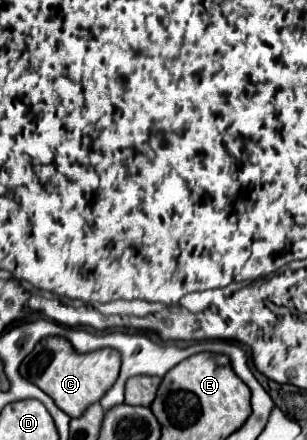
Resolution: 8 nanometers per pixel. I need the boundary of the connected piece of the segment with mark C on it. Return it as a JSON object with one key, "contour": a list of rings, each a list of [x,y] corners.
{"contour":[[[56,336],[40,340],[20,364],[20,374],[38,388],[42,388],[54,400],[54,404],[72,418],[82,416],[90,404],[98,402],[112,388],[118,378],[118,372],[120,354],[116,350],[102,348],[90,354],[78,354],[66,338]]]}

